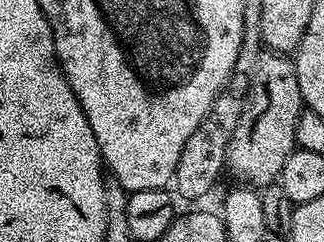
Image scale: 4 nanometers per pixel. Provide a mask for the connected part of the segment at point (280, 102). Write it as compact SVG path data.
M263 52L253 69L243 117L235 128L235 136L231 136L229 141L228 173L233 173L237 180L253 188L274 185L280 179L283 164L287 164L287 156L291 156L297 146L297 125L302 109L296 61L292 57L276 52Z

